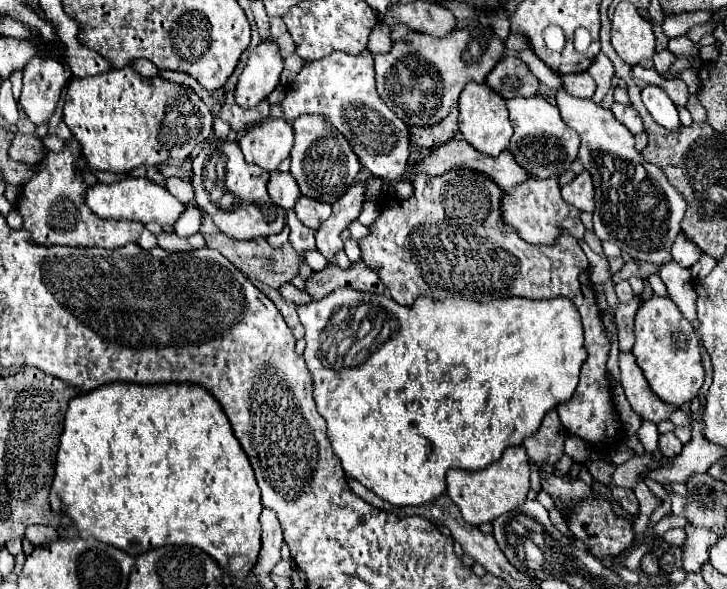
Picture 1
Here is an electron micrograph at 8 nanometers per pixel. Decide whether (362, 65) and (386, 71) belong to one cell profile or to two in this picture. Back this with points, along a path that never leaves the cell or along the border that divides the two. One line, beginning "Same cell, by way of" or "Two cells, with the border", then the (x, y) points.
Two cells, with the border (374, 56), (376, 92), (385, 102), (385, 105), (391, 111), (398, 114), (408, 126)

